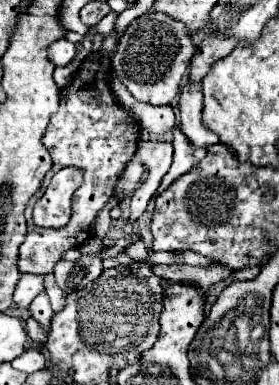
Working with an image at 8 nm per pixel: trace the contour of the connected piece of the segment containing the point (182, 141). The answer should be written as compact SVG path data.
M177 128L173 132L173 148L175 148L175 156L173 156L173 166L169 168L169 172L165 174L157 194L161 194L173 180L177 180L177 176L189 172L189 168L193 168L193 164L197 164L197 160L205 158L207 148L197 148L189 142L189 138Z

